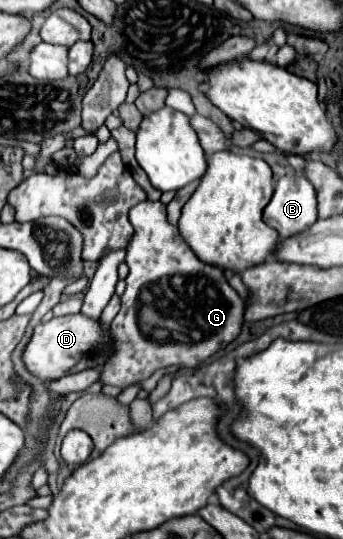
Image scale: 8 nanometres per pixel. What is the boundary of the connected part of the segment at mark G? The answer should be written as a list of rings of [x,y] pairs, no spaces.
[[[143,200],[129,210],[129,220],[135,226],[135,230],[141,232],[135,232],[133,240],[127,246],[127,288],[121,296],[121,310],[111,322],[111,330],[115,332],[117,354],[111,356],[107,368],[103,368],[101,372],[103,384],[115,384],[121,388],[145,380],[155,370],[171,364],[185,364],[187,368],[195,368],[211,354],[215,354],[217,350],[225,348],[231,340],[235,340],[243,324],[243,298],[227,284],[227,278],[221,268],[205,264],[195,256],[195,252],[187,246],[183,236],[179,236],[179,230],[167,222],[165,204]]]

